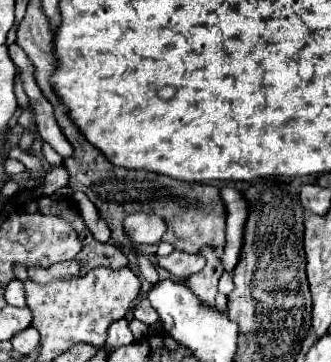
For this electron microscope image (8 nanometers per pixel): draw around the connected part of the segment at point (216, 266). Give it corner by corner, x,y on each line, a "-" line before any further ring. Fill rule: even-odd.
203,246
201,254
207,258
207,266
185,280
185,286
189,290
195,290
195,296
197,298
203,298
203,302
207,302
207,306
215,306
215,294
217,294
217,282
219,282
219,276
223,272
223,262
221,258
215,254
215,250
207,250

